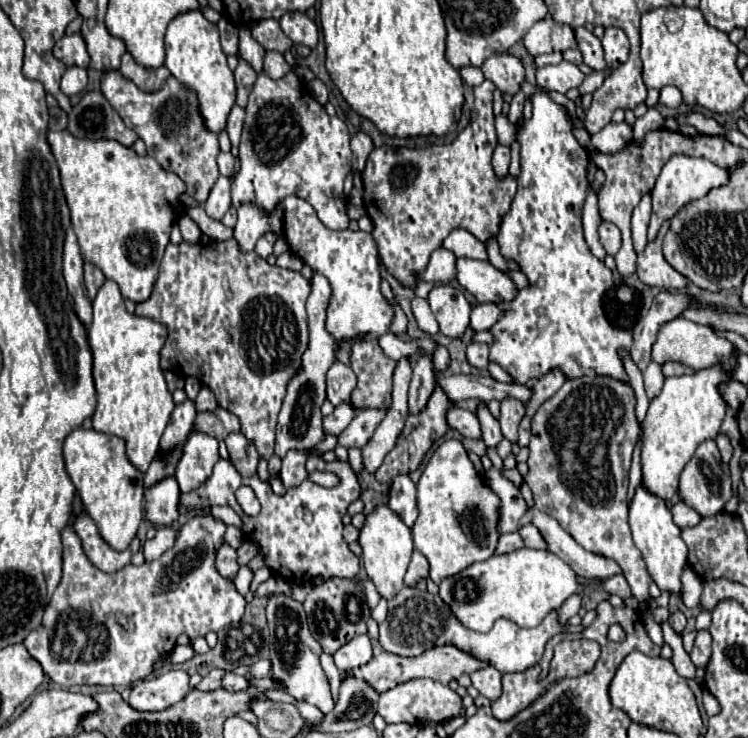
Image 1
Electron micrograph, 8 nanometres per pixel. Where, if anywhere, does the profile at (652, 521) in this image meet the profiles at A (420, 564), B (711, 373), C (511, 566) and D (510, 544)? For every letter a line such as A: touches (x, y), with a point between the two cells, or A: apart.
A: apart
B: touches (652, 492)
C: apart
D: apart

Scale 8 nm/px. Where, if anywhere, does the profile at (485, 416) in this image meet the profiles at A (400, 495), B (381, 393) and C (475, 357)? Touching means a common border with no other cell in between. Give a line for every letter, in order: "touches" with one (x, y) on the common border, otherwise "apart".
A: apart
B: apart
C: apart

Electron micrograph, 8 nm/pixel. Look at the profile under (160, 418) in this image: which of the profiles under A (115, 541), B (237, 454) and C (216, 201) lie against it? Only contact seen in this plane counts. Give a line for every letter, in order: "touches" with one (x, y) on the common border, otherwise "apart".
A: touches (125, 447)
B: apart
C: apart

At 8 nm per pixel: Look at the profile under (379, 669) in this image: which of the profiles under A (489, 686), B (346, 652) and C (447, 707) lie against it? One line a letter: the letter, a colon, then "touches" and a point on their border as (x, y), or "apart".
A: touches (479, 669)
B: touches (359, 666)
C: touches (413, 679)

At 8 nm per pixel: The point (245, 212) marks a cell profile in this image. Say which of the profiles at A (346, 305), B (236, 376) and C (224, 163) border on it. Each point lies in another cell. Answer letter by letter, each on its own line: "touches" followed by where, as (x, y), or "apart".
A: touches (283, 217)
B: touches (240, 248)
C: apart

